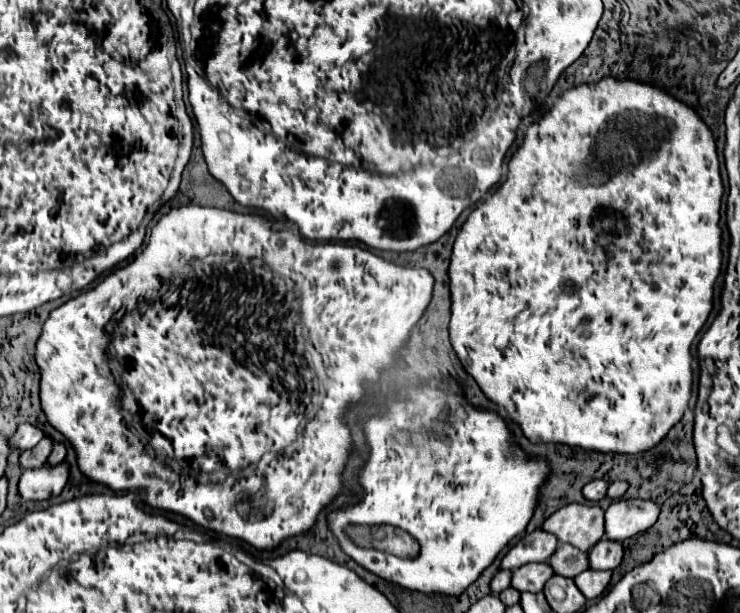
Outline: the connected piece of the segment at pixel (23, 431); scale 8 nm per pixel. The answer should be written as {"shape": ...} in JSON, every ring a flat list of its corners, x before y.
{"shape":[[24,422,24,424,18,426,18,432,10,438,10,446,28,450,28,448,34,448,42,438,44,438,44,432,42,432,42,428,38,424]]}

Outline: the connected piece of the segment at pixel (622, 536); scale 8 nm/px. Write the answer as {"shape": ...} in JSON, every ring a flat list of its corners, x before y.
{"shape":[[614,500,606,508,606,538,610,540,626,540,636,536,638,532,648,530,660,514,660,506,654,500]]}

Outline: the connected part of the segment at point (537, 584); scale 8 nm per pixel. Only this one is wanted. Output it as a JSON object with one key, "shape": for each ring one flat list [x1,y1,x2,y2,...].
{"shape":[[546,562,524,564,522,568,516,568,512,572,512,586,518,588,520,592,540,592,552,576,554,576,554,570]]}

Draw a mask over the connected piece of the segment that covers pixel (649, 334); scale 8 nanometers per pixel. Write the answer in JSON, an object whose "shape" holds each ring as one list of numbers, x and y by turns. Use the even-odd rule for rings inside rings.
{"shape":[[604,78,596,84,582,84,578,88,568,90,566,94,560,96,560,100,540,118,540,122,532,124,526,132,524,144,514,152,510,164,508,164,508,178,506,182,488,198,484,200,464,222,456,242,454,242,454,250,452,250,452,264,450,264,450,292,452,292,452,320,450,320,450,342,452,348,456,350,462,366,466,368,466,372,480,384,482,392,494,400,498,406,502,406,506,410,506,414,520,424,524,436,532,442,562,442,568,446,580,446,586,450,596,450,596,452,618,452,618,454,638,454,642,450,648,450,652,446,656,446,666,434,668,430,682,418,684,410,688,408,688,400,690,400,690,392,692,392,692,362,690,362,690,346,692,340,696,338,696,334,700,332,700,328,704,326,710,310,712,310,712,292,714,292,714,282,718,278,720,272,720,264,722,264,722,250,720,250,720,200,722,200,722,178,720,178,720,164,718,164,718,154,716,154,716,144,712,140,712,134,706,126,702,126,702,122,698,120,698,114,692,108,686,108,684,104,678,104,678,100,674,100,672,96,666,96,666,92,654,88,654,86,646,86,640,82,616,82,612,78],[616,212,620,218,616,218,612,222,610,232,602,232,602,220,606,220,606,214],[618,388,646,388,646,396,642,396,642,392,638,392,638,396,634,396,634,412,618,412]]}

